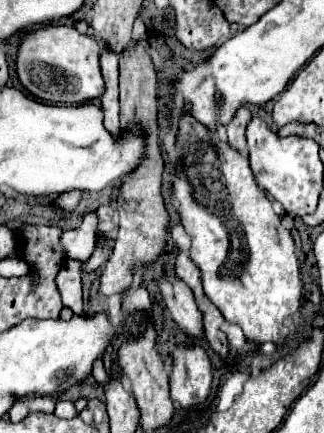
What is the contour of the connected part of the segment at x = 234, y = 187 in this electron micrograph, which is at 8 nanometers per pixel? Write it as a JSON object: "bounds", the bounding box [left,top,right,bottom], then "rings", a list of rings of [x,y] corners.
{"bounds":[174,115,302,345],"rings":[[[188,115],[178,119],[176,129],[176,149],[180,153],[180,163],[176,167],[174,197],[178,199],[182,225],[192,237],[190,257],[202,271],[204,291],[208,299],[222,311],[228,323],[242,327],[248,341],[254,341],[256,345],[274,341],[278,345],[280,339],[286,339],[290,333],[290,329],[284,327],[284,319],[292,317],[300,309],[302,301],[300,265],[294,239],[282,227],[280,217],[272,211],[272,203],[266,199],[264,191],[258,189],[248,157],[240,155],[228,143],[222,143],[214,131]]]}

